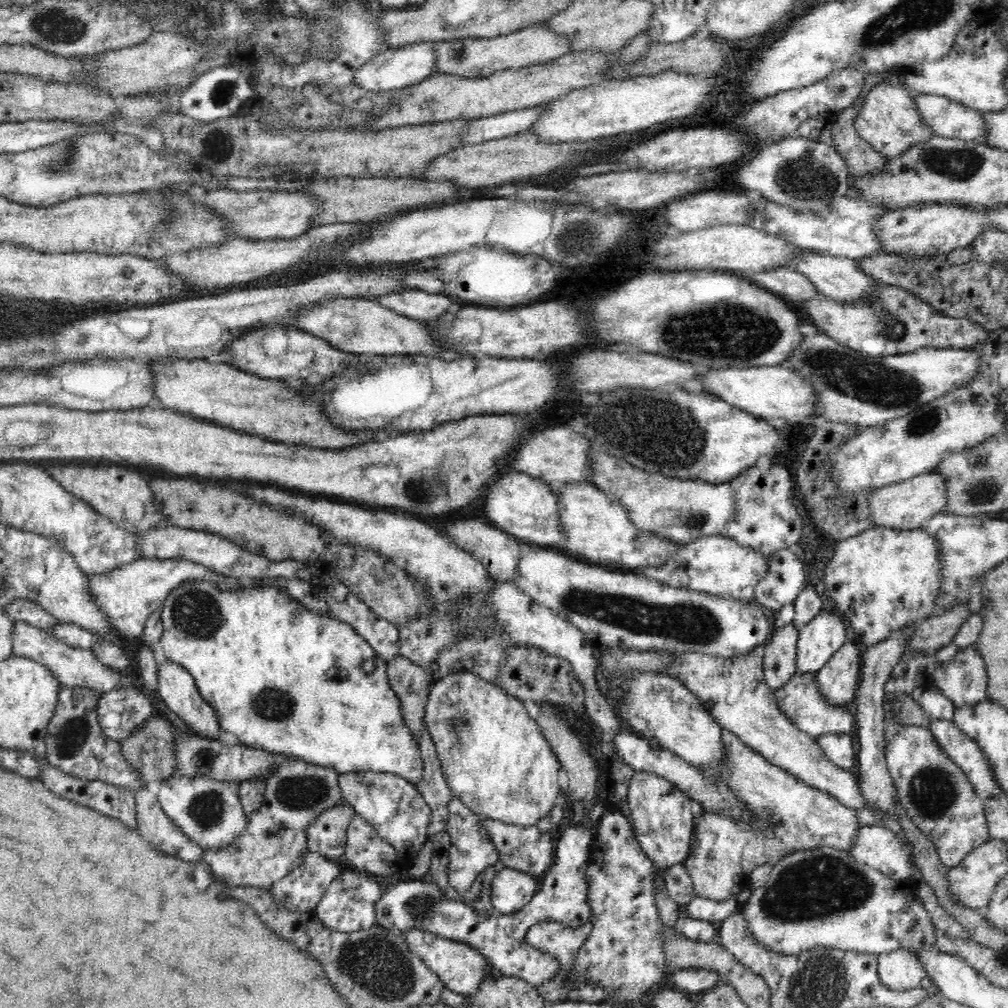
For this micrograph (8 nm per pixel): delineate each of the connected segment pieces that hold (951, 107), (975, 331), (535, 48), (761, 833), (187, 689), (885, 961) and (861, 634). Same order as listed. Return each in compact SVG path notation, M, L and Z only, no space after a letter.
M914 94L915 109L931 134L942 138L979 141L983 120L977 110L948 98L932 94Z
M875 283L860 298L850 302L829 298L817 290L810 300L802 302L802 306L818 331L844 346L879 357L907 353L920 347L968 349L986 338L982 327L944 315L914 291L896 284Z
M532 24L496 38L463 38L441 41L433 46L433 72L464 78L484 78L504 69L519 69L534 64L548 64L567 54L565 38Z
M723 729L720 738L721 755L717 762L714 762L714 766L702 765L698 769L701 769L708 782L714 783L714 786L726 787L726 791L730 791L742 814L730 814L730 811L735 810L733 806L714 812L707 812L706 807L702 807L699 819L693 825L691 850L683 862L694 881L696 895L724 900L750 885L752 873L760 866L777 863L798 851L826 846L844 851L850 848L853 834L859 827L856 810L843 806L834 796L807 785L787 770L770 764L770 761L740 742L729 730Z
M166 657L164 662L157 664L156 678L158 696L161 700L164 700L168 708L182 718L186 725L190 726L190 729L194 729L194 732L198 732L200 736L218 736L220 728L217 723L217 716L212 705L202 696L196 679L190 673L190 670L182 664L172 661L170 657Z
M902 947L879 955L877 973L888 990L898 993L906 993L926 984L926 973L914 955Z
M883 527L866 528L857 535L839 540L826 556L824 582L828 596L834 599L840 613L850 624L850 632L857 645L872 646L894 638L896 634L909 633L917 624L934 615L938 598L938 555L934 540L921 528L892 530Z

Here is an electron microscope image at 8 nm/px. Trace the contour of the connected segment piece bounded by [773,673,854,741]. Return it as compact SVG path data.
M794 673L782 686L773 690L778 710L808 737L817 741L826 734L848 734L854 722L853 709L835 709L822 700L816 686L815 676Z

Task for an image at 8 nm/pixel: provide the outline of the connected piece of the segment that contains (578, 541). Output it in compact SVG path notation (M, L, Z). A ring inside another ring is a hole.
M585 480L563 483L555 496L555 516L562 533L558 550L573 560L600 566L612 571L628 572L630 568L658 565L665 561L678 546L635 530L622 507Z

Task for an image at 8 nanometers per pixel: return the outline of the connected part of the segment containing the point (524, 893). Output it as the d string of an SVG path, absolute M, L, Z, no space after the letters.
M504 867L492 882L494 908L498 914L514 914L536 894L536 877L522 869Z

